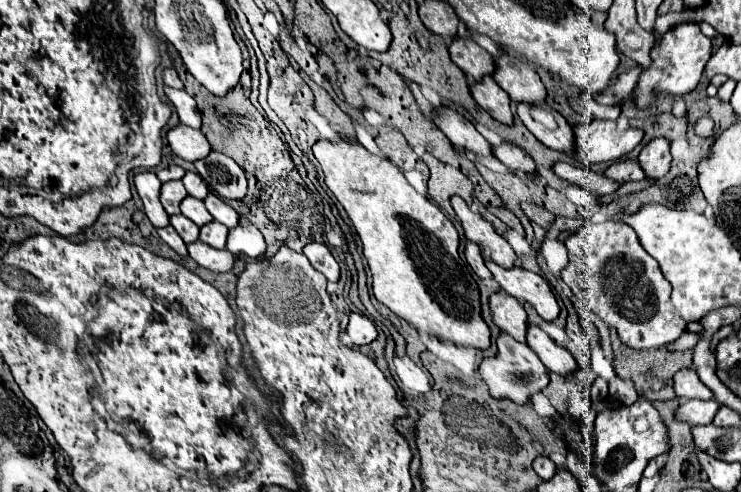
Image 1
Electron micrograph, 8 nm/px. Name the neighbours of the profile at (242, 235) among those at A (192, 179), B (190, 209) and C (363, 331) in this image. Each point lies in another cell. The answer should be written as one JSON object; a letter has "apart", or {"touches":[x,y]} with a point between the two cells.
{"A":"apart","B":"apart","C":"apart"}

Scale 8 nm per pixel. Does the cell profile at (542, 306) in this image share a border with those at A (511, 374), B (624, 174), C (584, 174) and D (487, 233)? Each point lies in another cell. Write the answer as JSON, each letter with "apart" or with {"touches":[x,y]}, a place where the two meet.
{"A":"apart","B":"apart","C":"apart","D":{"touches":[501,265]}}

